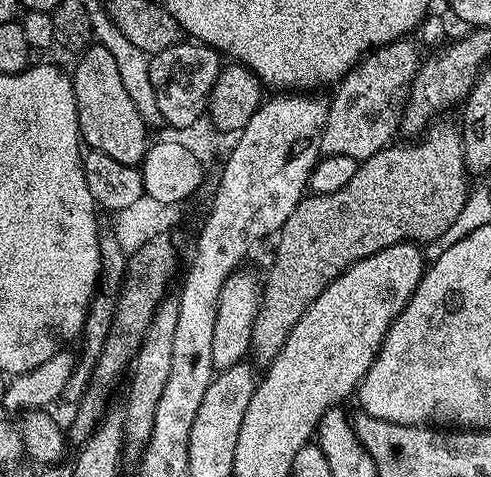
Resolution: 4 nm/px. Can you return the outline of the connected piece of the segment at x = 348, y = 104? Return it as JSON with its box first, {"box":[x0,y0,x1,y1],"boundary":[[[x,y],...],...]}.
{"box":[321,40,419,160],"boundary":[[[410,40],[390,42],[361,58],[337,83],[334,99],[329,99],[321,153],[343,154],[358,160],[391,145],[404,113],[404,91],[417,74],[419,65],[418,50]]]}

